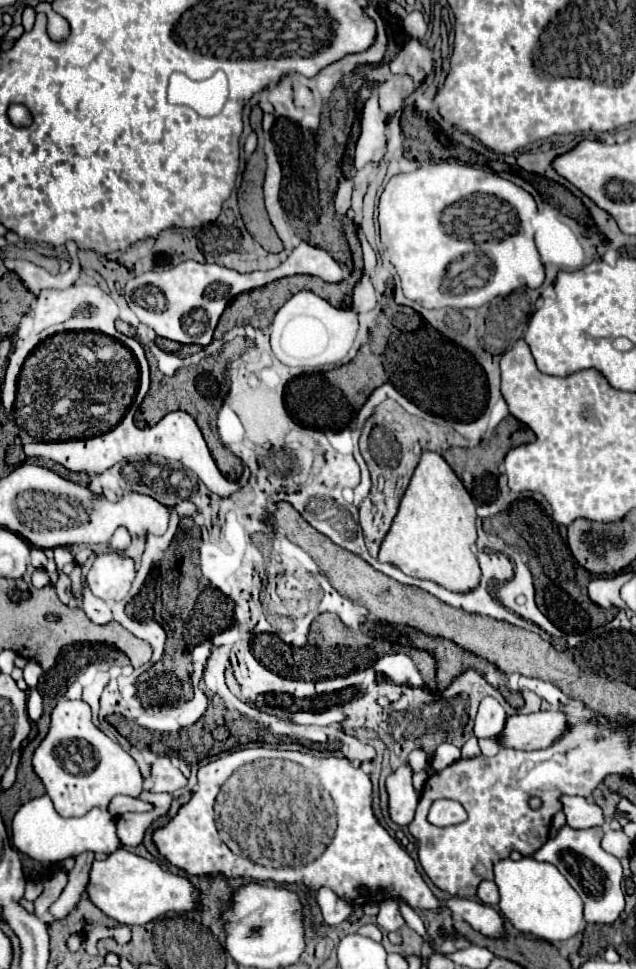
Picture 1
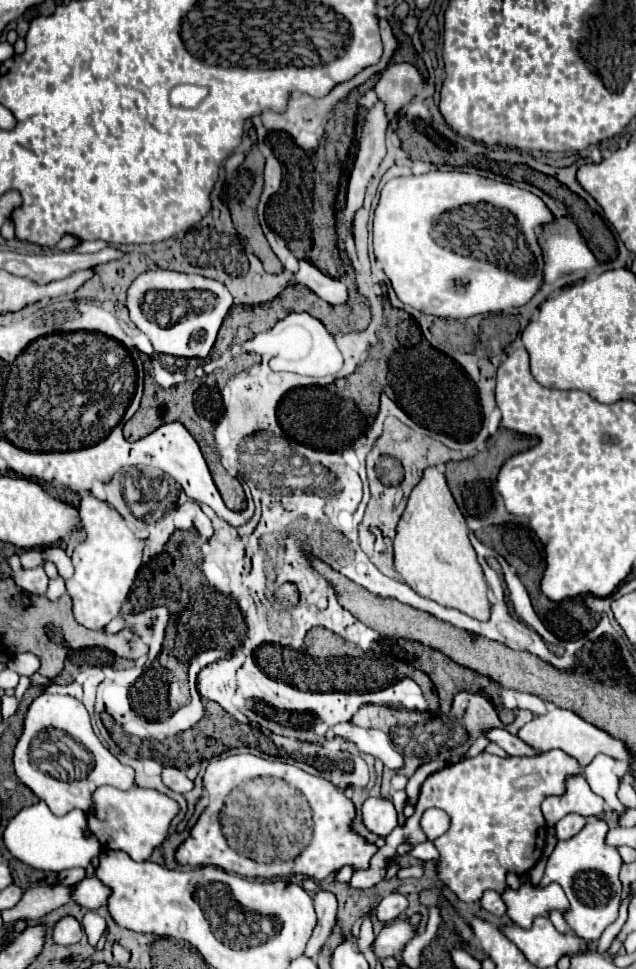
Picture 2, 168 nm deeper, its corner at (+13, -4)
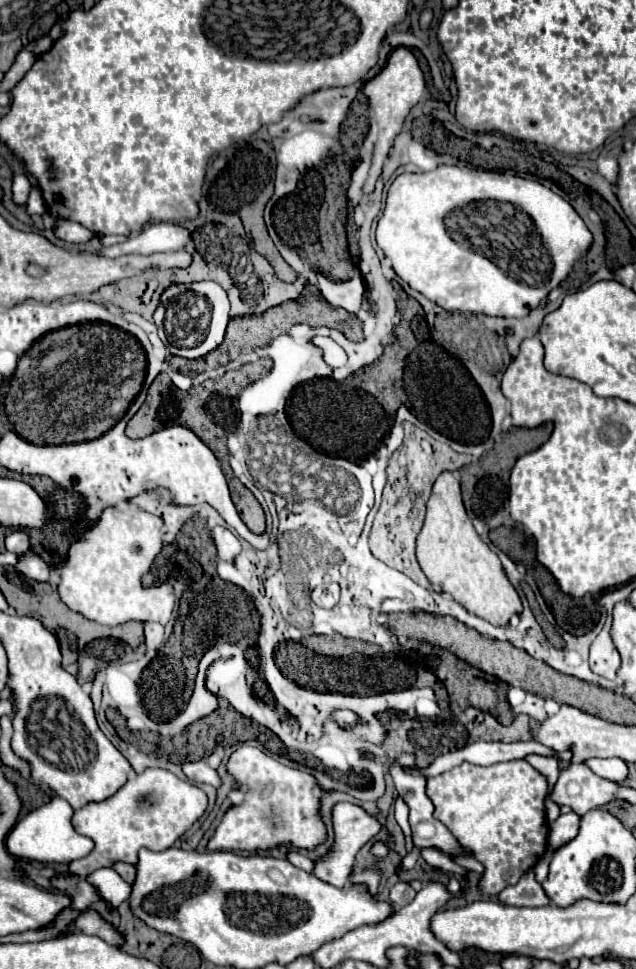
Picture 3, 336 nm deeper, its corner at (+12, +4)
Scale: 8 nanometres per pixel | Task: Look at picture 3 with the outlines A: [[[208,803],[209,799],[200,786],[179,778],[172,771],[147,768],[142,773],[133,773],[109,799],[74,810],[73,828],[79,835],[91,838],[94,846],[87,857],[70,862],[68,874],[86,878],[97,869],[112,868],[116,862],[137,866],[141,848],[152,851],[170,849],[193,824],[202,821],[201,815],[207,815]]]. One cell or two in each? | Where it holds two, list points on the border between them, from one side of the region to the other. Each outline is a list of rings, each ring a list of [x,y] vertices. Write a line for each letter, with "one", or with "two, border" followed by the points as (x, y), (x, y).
A: one

